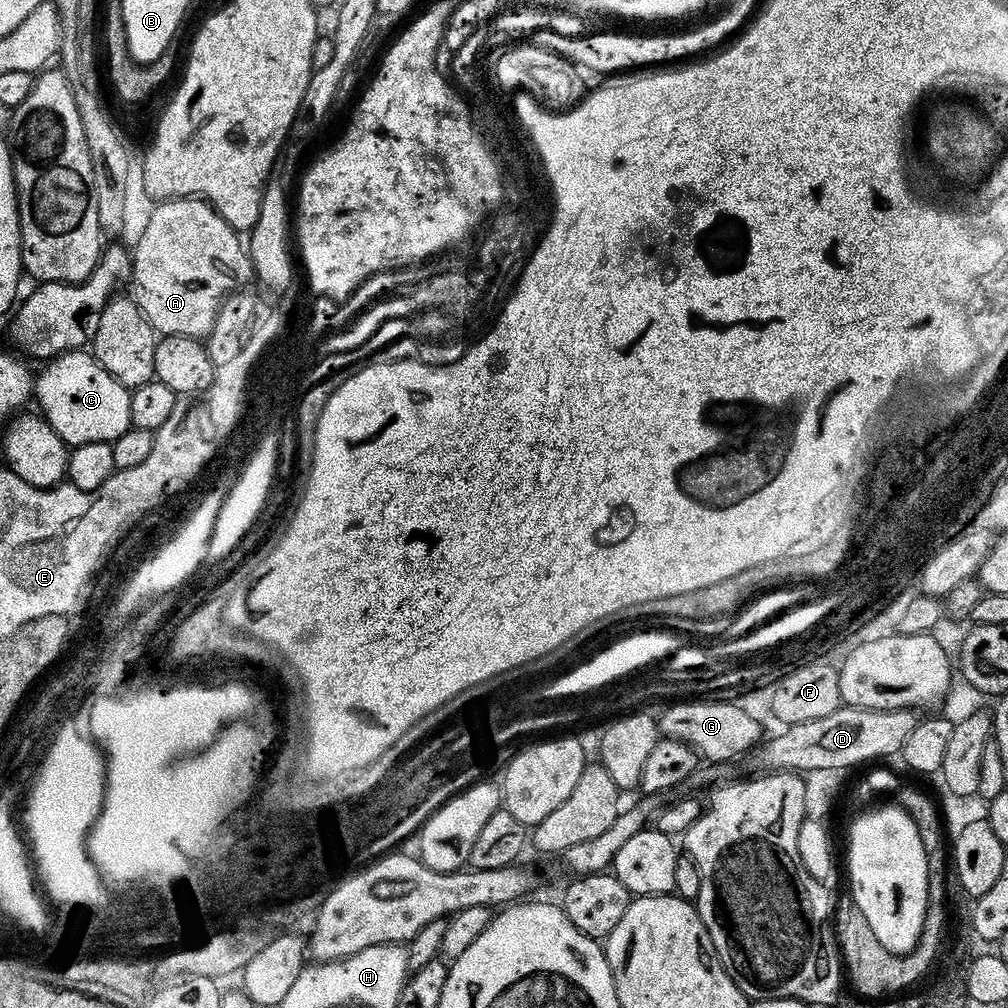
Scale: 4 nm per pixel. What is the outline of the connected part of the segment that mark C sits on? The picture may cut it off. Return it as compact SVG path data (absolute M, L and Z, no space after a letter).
M88 350L75 352L63 352L60 356L54 356L43 365L41 372L34 376L34 400L40 403L39 411L44 419L50 422L50 426L69 446L85 444L86 442L111 442L126 434L126 430L132 427L130 418L131 391L123 384L118 383L101 364L99 364Z

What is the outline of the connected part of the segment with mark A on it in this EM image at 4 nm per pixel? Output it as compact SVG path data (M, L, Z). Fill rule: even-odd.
M177 198L174 200L166 200L157 203L153 207L150 214L149 222L146 225L146 230L142 233L142 238L135 244L132 253L132 292L131 295L143 312L144 317L150 322L150 326L160 336L195 336L204 338L212 331L215 324L216 315L219 313L220 304L223 303L228 296L233 295L237 291L239 284L244 284L249 279L253 279L252 261L248 255L248 250L243 239L239 240L237 229L232 228L227 222L220 217L220 213L203 198Z

